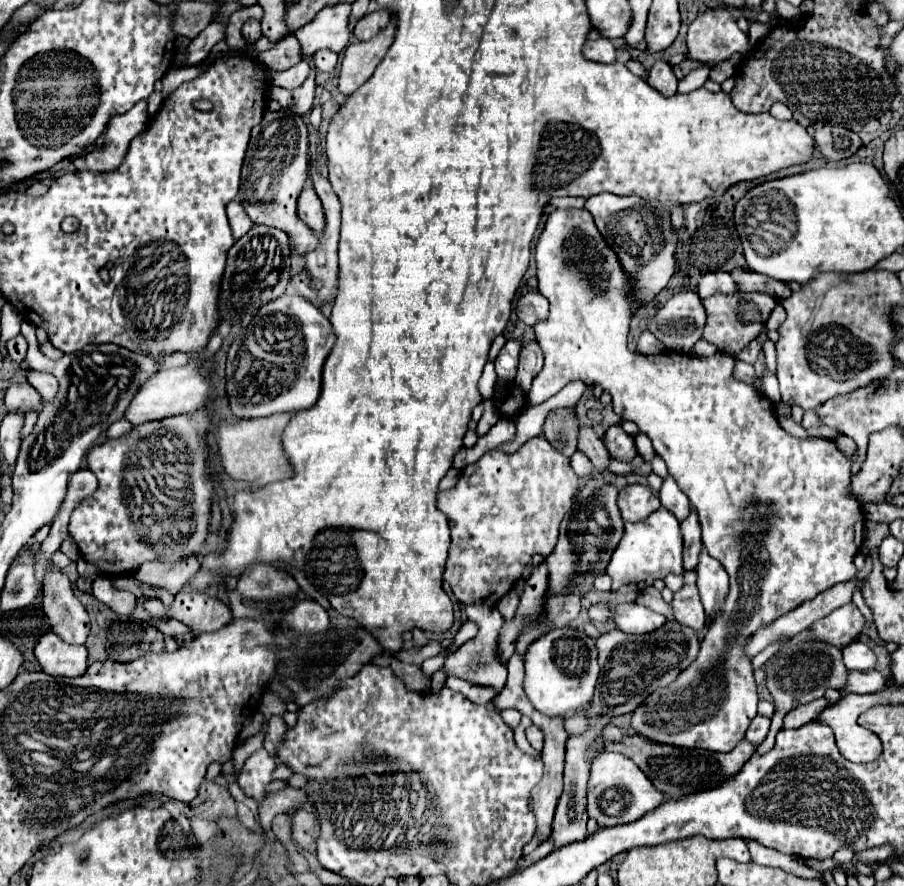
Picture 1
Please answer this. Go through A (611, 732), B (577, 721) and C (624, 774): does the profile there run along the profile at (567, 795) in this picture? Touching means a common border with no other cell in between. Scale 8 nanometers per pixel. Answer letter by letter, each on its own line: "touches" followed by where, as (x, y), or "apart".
A: touches (602, 730)
B: touches (582, 732)
C: touches (587, 784)

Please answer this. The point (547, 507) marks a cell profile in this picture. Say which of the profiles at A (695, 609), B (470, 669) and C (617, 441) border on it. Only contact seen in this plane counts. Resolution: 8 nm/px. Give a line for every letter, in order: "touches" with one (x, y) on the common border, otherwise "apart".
A: apart
B: touches (480, 604)
C: apart

